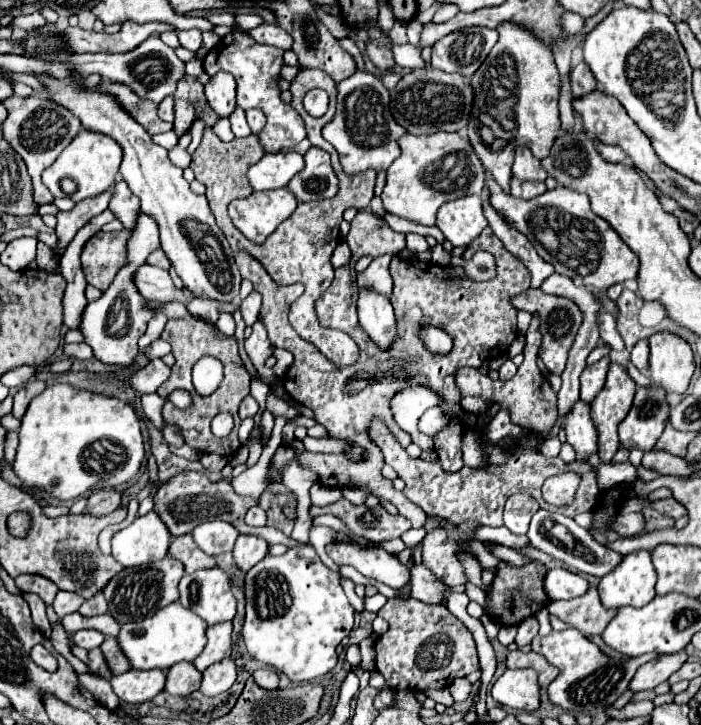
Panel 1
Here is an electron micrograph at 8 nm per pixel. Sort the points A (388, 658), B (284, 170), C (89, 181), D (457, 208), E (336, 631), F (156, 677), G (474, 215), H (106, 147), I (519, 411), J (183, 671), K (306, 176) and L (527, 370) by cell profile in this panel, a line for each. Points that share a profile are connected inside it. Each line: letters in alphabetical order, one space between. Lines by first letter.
A
B
C H
D G
E
F
I L
J
K

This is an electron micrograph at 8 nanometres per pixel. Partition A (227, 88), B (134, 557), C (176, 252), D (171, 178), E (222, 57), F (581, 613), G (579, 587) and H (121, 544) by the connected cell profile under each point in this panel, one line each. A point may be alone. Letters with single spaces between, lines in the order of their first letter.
A
B H
C D
E
F
G

